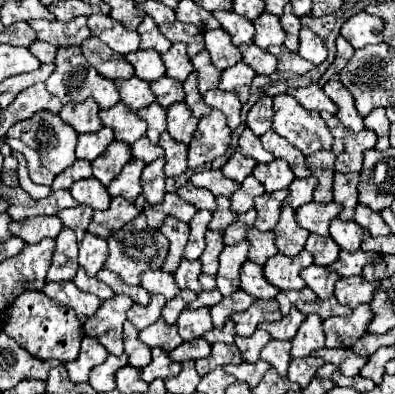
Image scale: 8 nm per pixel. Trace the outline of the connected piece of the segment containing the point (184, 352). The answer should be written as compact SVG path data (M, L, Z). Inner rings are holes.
M197 338L193 342L183 342L179 344L173 352L169 352L171 360L175 362L185 362L185 360L199 360L211 354L211 346L209 342L205 342L203 338Z

